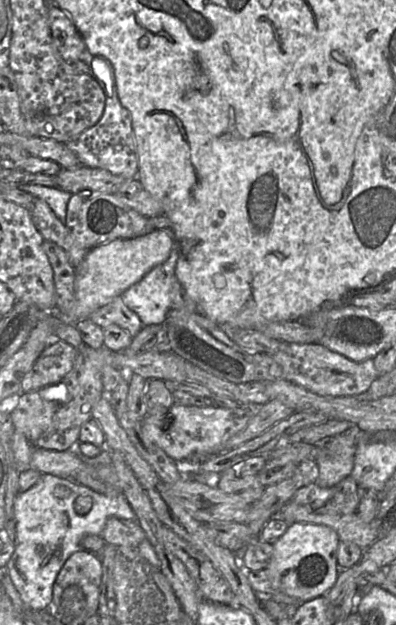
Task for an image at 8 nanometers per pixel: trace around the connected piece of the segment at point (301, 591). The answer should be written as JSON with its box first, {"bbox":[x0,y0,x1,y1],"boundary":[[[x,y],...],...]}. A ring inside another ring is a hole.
{"bbox":[266,522,339,603],"boundary":[[[301,522],[289,524],[286,532],[272,544],[273,555],[266,568],[275,588],[300,603],[325,596],[339,574],[339,541],[336,531],[325,525]]]}

